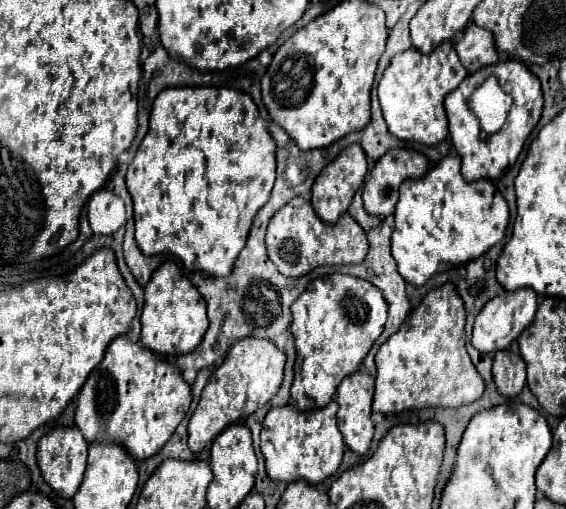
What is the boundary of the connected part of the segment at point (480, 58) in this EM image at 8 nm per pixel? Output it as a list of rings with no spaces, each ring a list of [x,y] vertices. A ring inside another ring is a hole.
[[[469,22],[465,26],[461,38],[455,44],[455,50],[469,74],[499,60],[493,34],[489,30],[483,30],[481,26],[475,26],[475,22]]]

